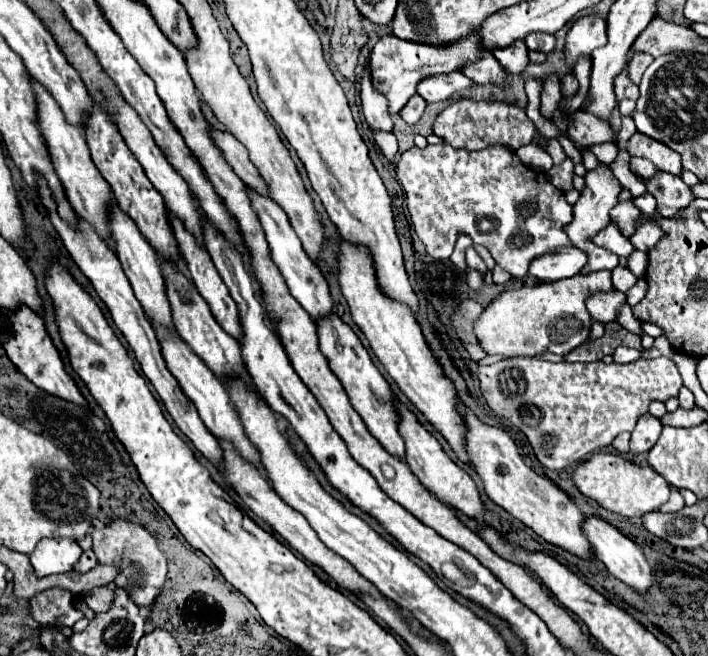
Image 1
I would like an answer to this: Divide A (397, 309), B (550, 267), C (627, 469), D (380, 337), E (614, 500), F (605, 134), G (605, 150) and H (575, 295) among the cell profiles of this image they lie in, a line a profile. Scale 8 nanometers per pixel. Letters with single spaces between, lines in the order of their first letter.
A D
B
C E
F
G
H

